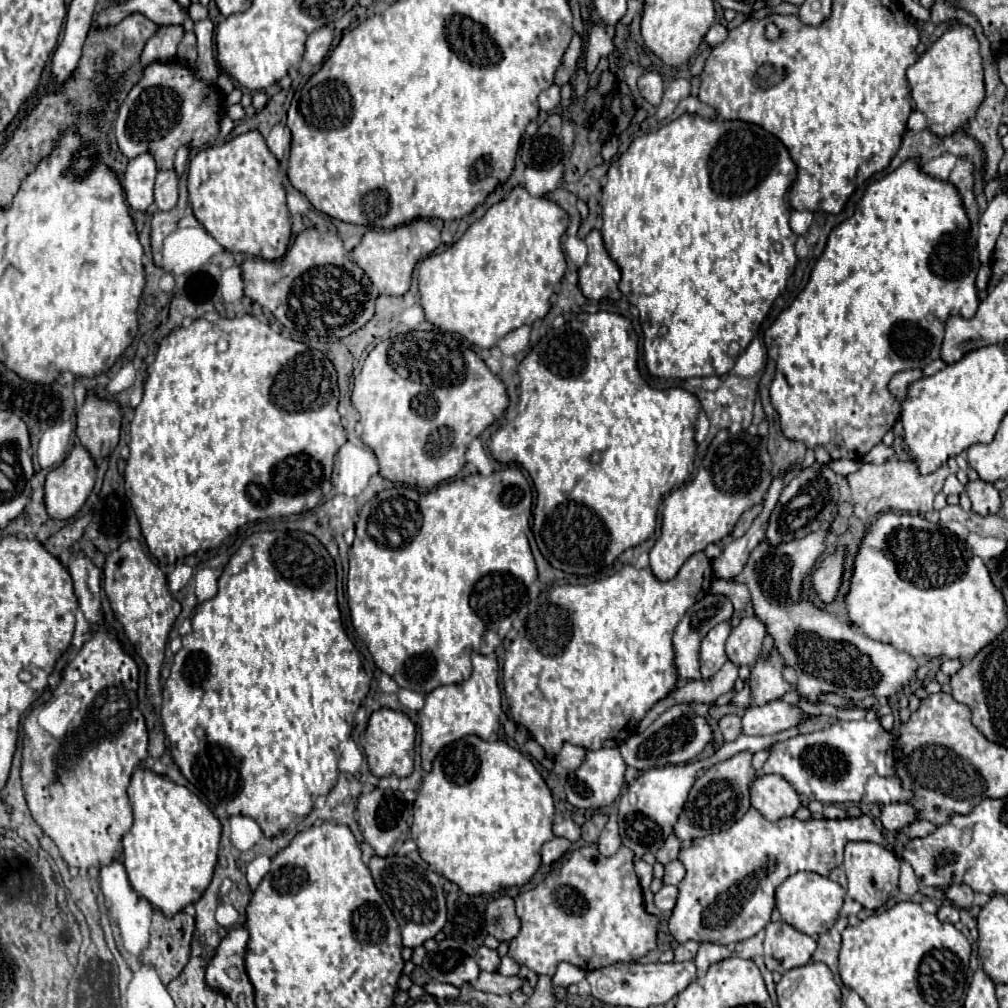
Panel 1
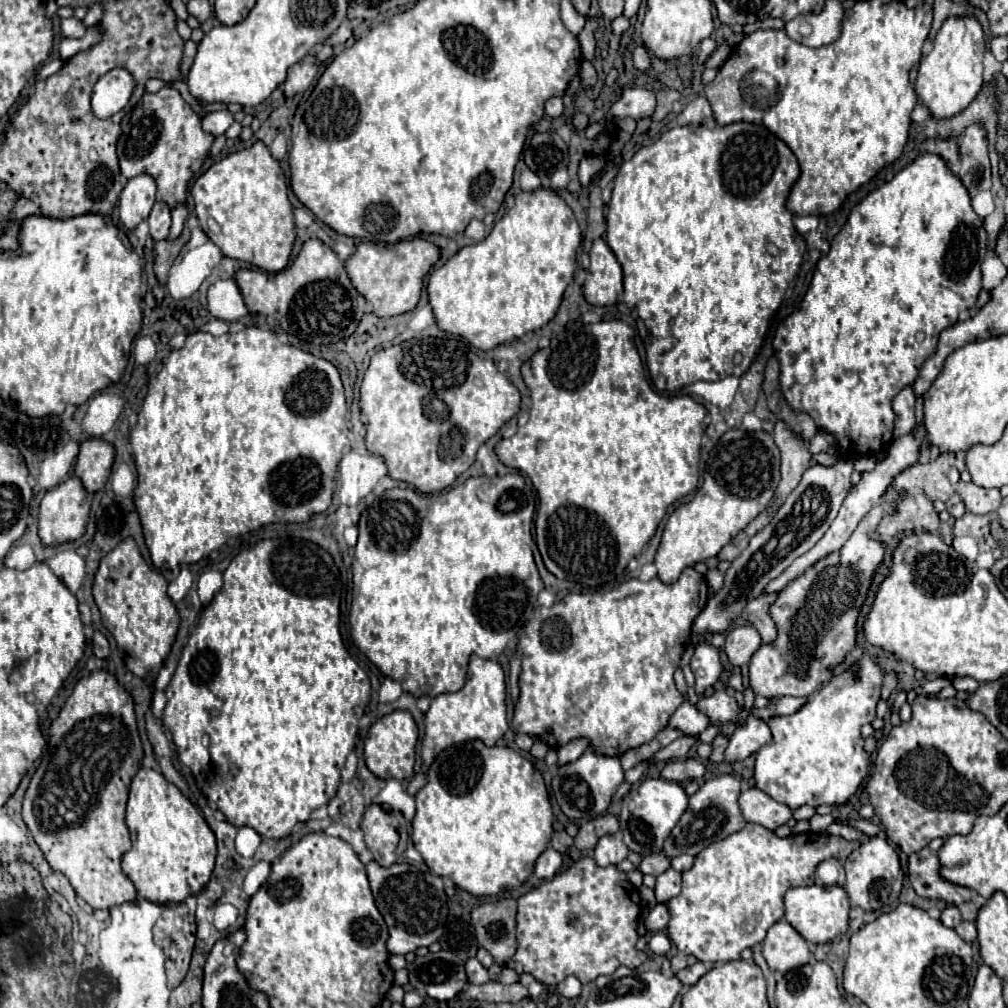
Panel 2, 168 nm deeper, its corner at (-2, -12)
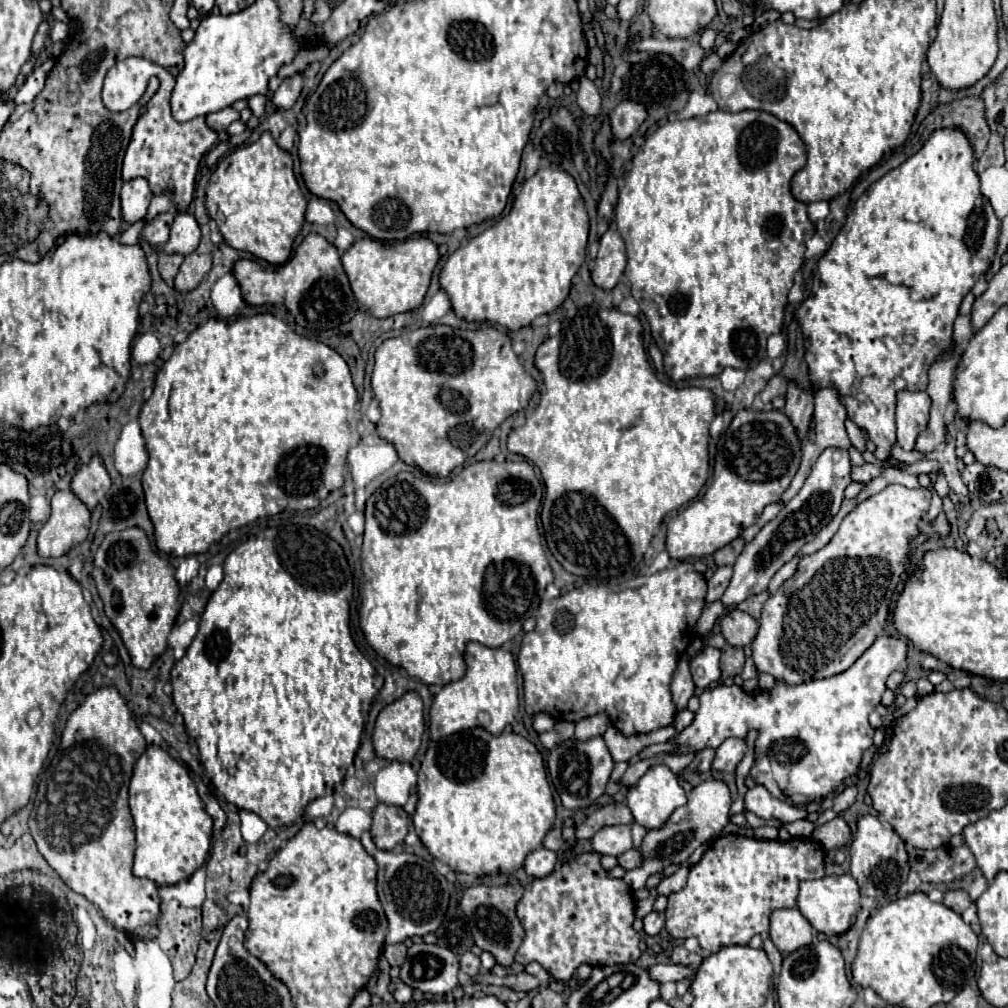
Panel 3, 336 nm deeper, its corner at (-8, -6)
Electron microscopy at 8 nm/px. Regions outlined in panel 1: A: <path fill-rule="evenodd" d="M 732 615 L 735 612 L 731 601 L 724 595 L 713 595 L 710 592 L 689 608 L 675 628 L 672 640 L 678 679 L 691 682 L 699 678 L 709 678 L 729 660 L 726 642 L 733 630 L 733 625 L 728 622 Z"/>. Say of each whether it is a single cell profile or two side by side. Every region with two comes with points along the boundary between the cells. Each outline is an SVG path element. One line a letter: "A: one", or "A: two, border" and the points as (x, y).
A: two, border (727, 621), (715, 624), (700, 642), (699, 672), (702, 677)

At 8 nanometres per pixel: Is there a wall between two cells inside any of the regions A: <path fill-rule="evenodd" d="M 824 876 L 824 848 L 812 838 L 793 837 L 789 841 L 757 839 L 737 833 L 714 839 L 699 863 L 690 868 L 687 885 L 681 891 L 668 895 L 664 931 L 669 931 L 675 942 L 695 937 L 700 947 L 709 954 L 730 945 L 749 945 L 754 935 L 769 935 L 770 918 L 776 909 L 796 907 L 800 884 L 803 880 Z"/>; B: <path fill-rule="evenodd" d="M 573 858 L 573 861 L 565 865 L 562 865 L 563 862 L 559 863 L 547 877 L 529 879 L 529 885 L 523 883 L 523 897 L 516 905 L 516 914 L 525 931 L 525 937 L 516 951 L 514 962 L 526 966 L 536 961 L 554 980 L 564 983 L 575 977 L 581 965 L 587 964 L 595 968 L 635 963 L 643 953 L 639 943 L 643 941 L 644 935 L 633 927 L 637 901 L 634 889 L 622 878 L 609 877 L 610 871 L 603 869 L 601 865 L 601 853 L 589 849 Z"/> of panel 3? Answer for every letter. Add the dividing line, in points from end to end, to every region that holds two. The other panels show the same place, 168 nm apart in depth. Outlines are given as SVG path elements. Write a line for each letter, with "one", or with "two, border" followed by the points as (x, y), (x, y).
A: one
B: one

